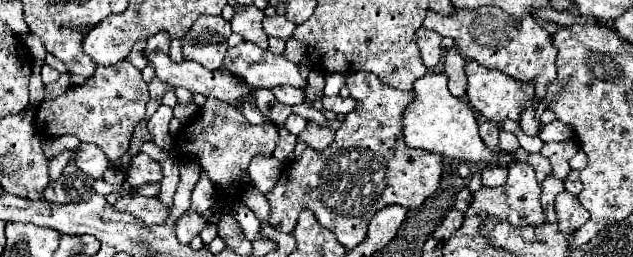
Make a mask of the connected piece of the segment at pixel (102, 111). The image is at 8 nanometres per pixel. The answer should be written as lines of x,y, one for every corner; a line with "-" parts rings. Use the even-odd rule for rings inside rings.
122,60
114,66
96,66
96,72
86,78
82,86
72,86
64,92
60,100
42,102
36,114
38,126
46,128
50,136
64,136
72,134
80,142
96,144
110,164
122,158
128,152
130,136
136,124
142,120
146,102
150,100
148,84
142,80
140,70
136,70
128,60
-
64,98
64,100
62,100
-
58,106
64,106
58,110
-
46,120
52,120
46,124

